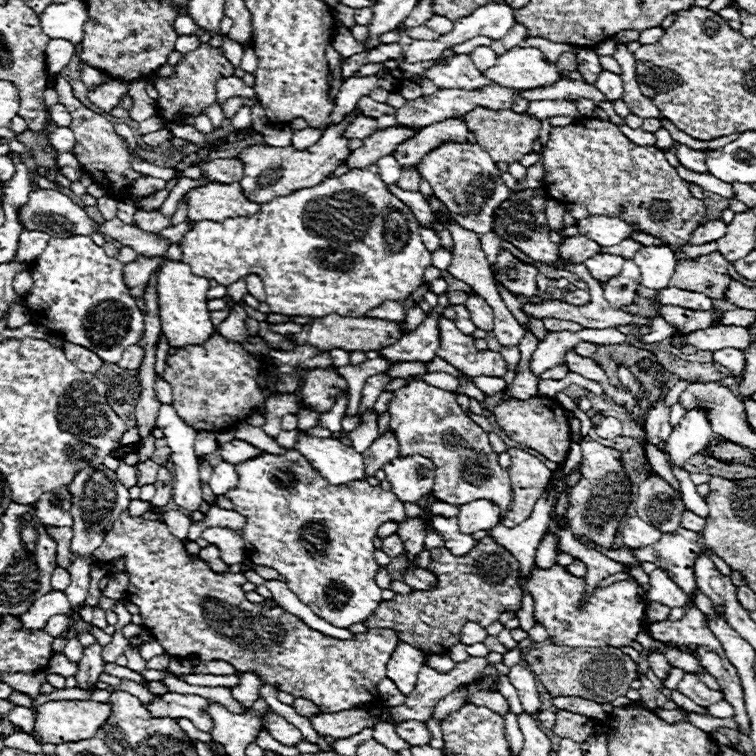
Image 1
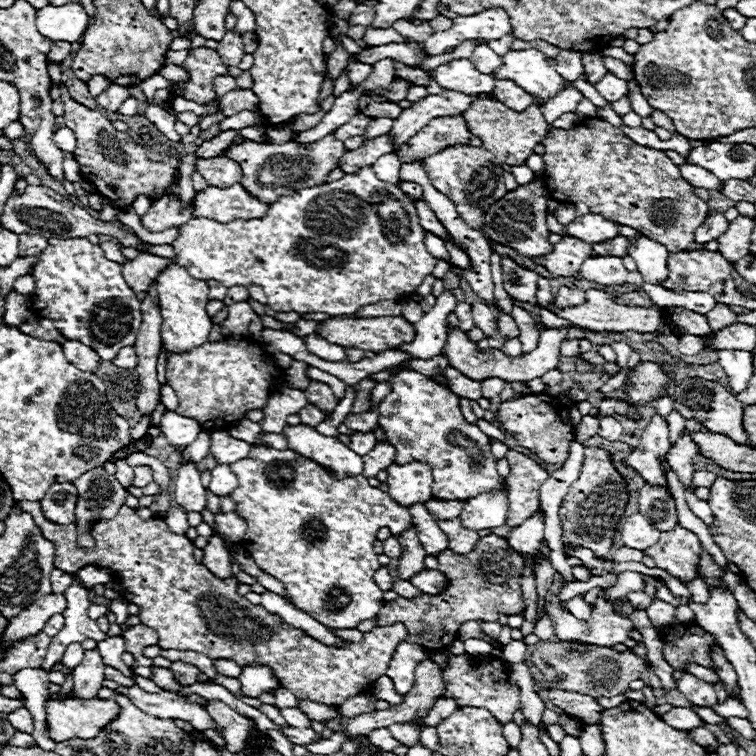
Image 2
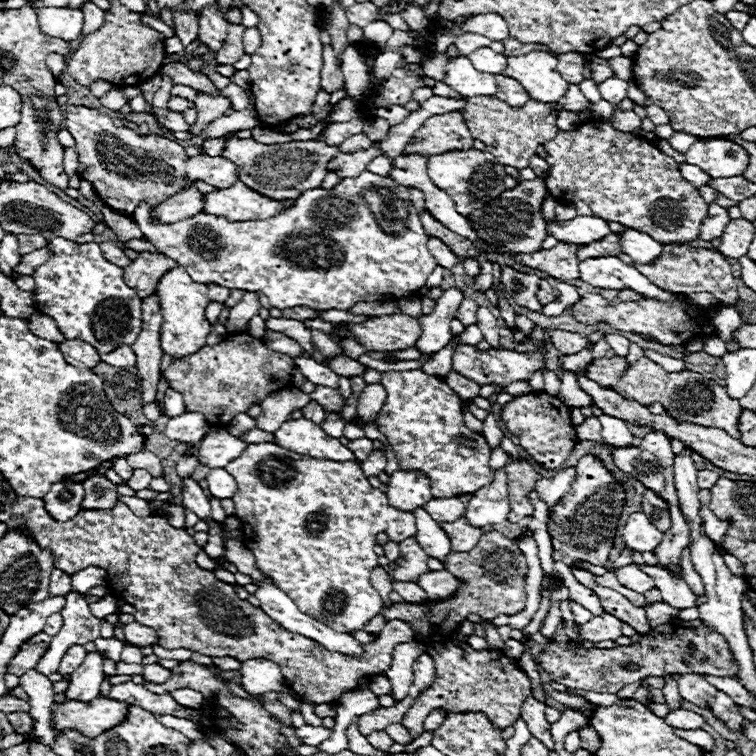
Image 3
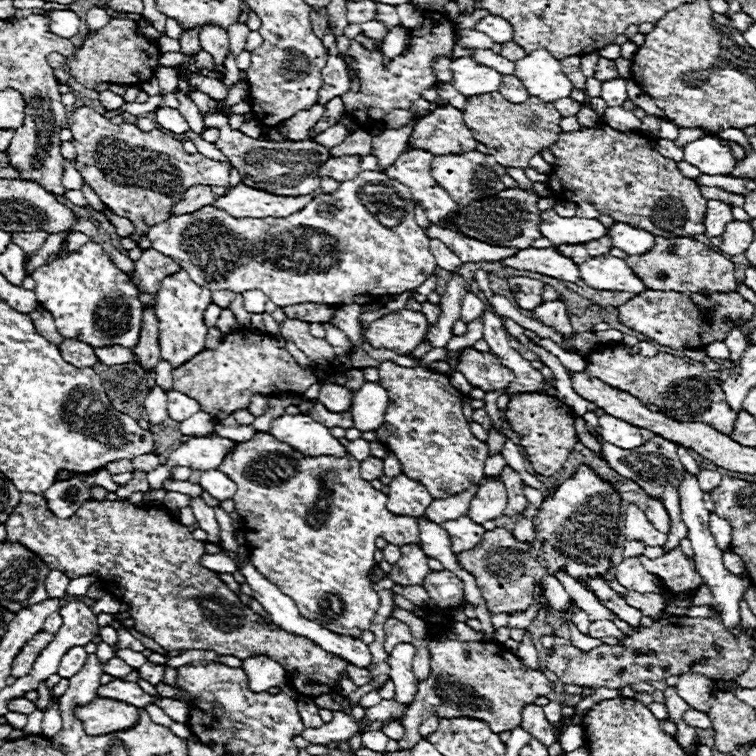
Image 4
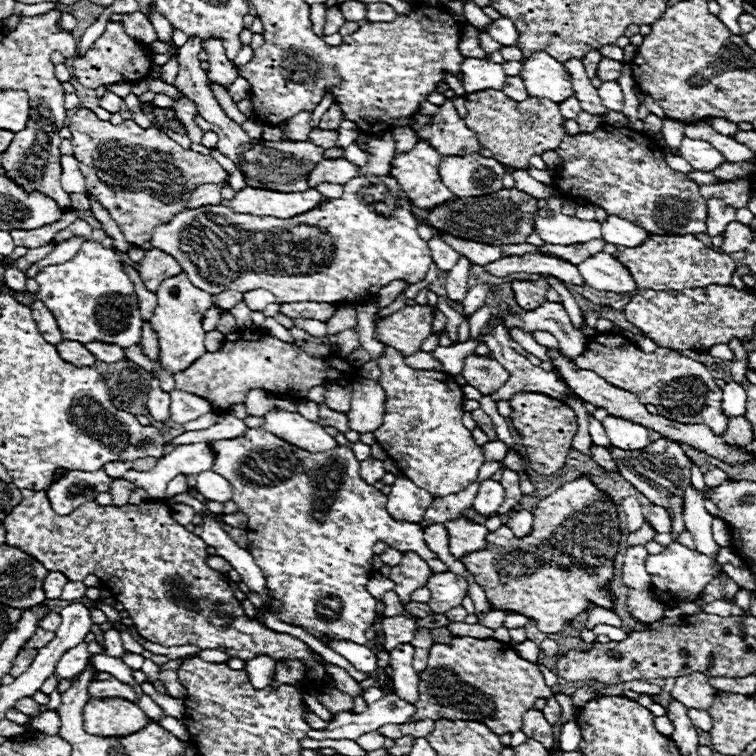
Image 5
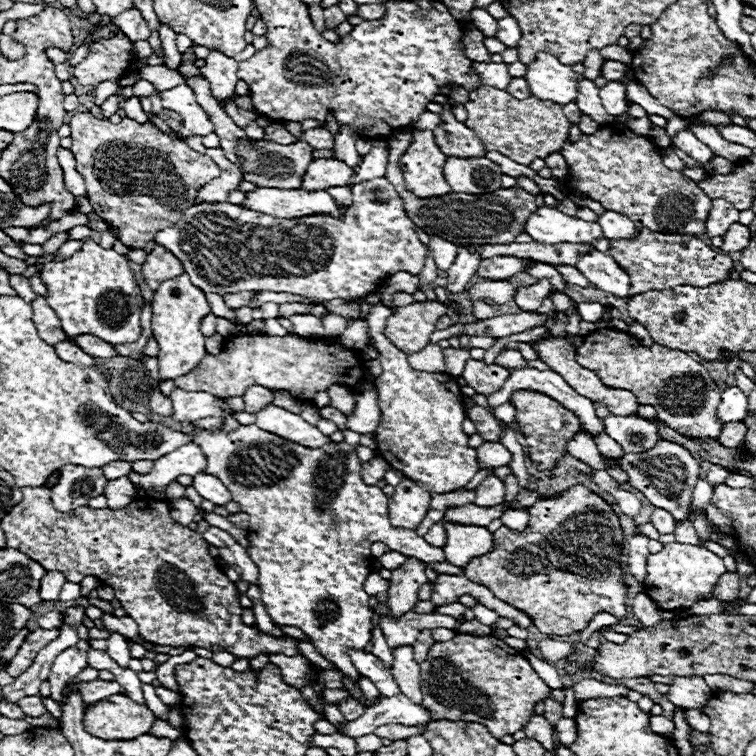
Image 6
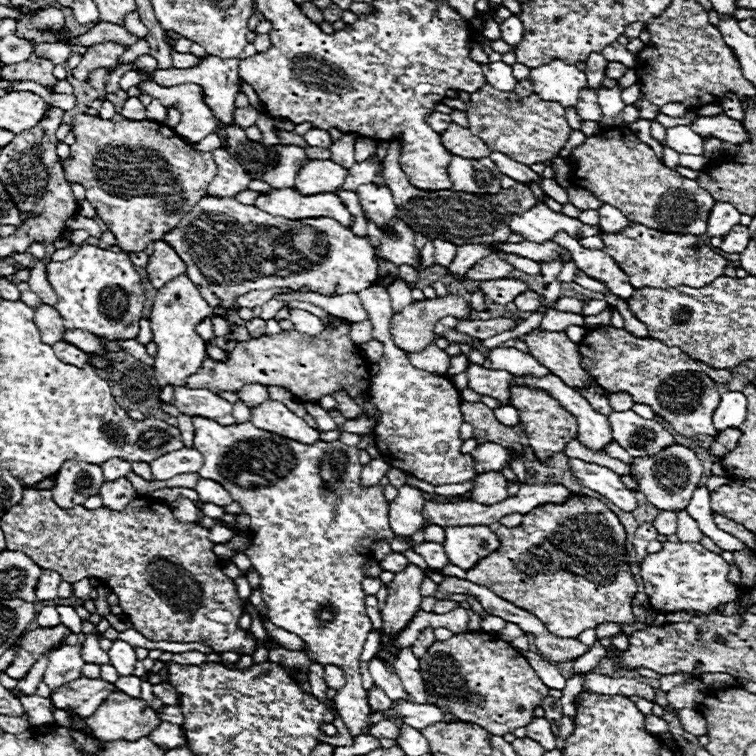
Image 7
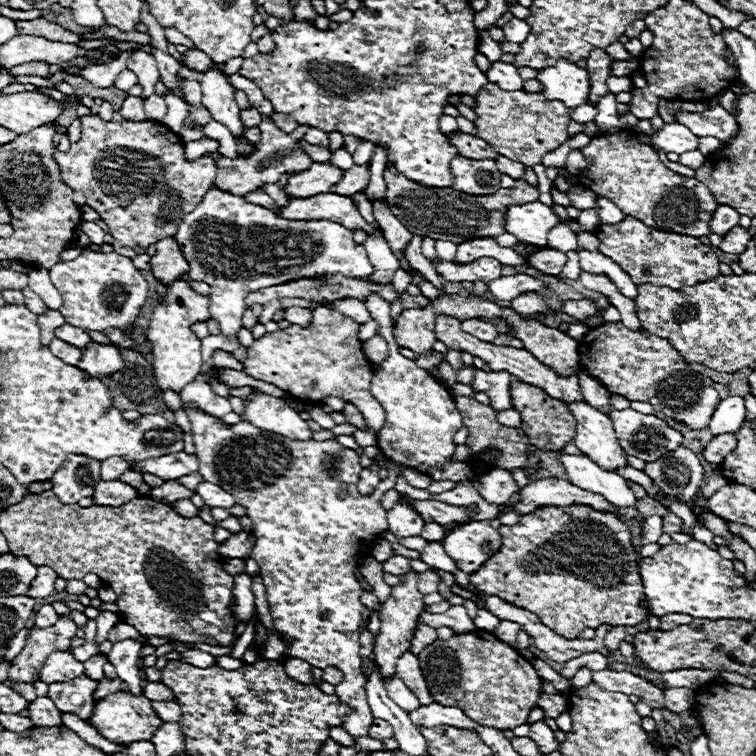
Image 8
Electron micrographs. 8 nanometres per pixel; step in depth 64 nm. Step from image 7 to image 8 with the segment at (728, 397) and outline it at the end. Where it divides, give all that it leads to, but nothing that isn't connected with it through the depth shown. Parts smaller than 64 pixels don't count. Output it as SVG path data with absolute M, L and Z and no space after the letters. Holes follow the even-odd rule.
M730 396L730 398L724 398L718 408L714 410L712 414L712 420L710 420L710 432L714 436L718 434L734 434L738 432L738 428L742 426L746 418L746 406L744 406L744 400L740 396Z

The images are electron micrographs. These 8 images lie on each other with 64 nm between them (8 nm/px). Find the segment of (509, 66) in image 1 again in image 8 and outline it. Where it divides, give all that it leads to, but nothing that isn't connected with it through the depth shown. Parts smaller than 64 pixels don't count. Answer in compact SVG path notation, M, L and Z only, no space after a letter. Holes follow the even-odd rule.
M558 60L556 66L542 68L536 78L544 84L542 94L550 100L562 100L572 110L588 102L590 76L586 68L580 68L574 62Z

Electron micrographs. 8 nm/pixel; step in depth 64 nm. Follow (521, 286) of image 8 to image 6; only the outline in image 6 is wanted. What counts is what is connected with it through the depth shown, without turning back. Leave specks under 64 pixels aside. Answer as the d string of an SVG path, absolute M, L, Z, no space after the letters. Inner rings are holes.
M496 280L496 282L480 282L476 286L472 286L468 292L470 292L470 298L472 300L484 300L484 298L492 298L496 304L506 304L514 298L516 294L516 284L510 284L508 280Z

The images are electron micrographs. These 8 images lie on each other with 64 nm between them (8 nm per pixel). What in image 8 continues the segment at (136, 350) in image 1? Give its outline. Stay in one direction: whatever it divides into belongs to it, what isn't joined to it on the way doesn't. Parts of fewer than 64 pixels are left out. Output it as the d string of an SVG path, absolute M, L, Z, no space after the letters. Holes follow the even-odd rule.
M66 324L56 328L54 336L68 342L68 344L72 344L72 346L80 346L80 348L84 348L90 342L90 336L84 330L78 330L76 326L66 326Z

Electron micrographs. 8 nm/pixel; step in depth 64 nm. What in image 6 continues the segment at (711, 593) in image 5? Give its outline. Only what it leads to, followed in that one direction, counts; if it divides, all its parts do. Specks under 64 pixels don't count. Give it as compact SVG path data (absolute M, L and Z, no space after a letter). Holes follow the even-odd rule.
M726 572L718 581L714 589L714 597L721 601L733 601L738 598L740 589L740 575L737 572Z

